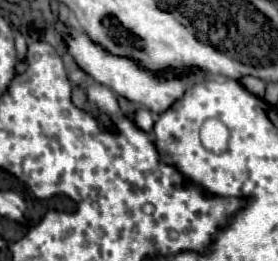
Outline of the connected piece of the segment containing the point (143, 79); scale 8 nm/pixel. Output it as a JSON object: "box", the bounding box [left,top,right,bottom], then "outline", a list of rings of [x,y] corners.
{"box":[65,29,189,115],"outline":[[[73,29],[67,31],[65,43],[67,43],[69,55],[75,59],[75,63],[85,73],[89,73],[95,81],[99,81],[99,83],[107,85],[109,89],[113,89],[117,95],[121,95],[121,97],[125,97],[129,101],[135,101],[135,103],[147,107],[155,115],[167,111],[183,95],[185,85],[189,81],[187,77],[183,77],[183,79],[171,79],[171,77],[169,79],[159,79],[155,73],[139,69],[139,65],[135,65],[135,61],[127,61],[125,57],[115,57],[115,55],[107,53],[101,45],[91,43],[91,39],[85,33],[77,33]]]}

